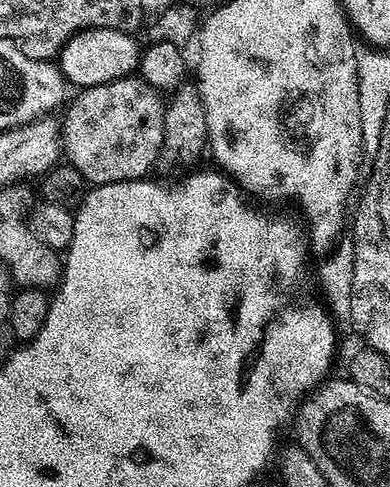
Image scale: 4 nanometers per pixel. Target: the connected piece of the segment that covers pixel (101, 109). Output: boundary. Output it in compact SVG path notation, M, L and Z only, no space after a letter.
M135 77L116 79L110 83L100 83L94 87L86 87L76 92L77 96L68 100L64 108L65 116L61 119L61 135L59 131L59 147L65 150L69 163L89 182L126 183L128 179L144 180L152 163L159 159L159 148L165 140L165 112L151 101Z

